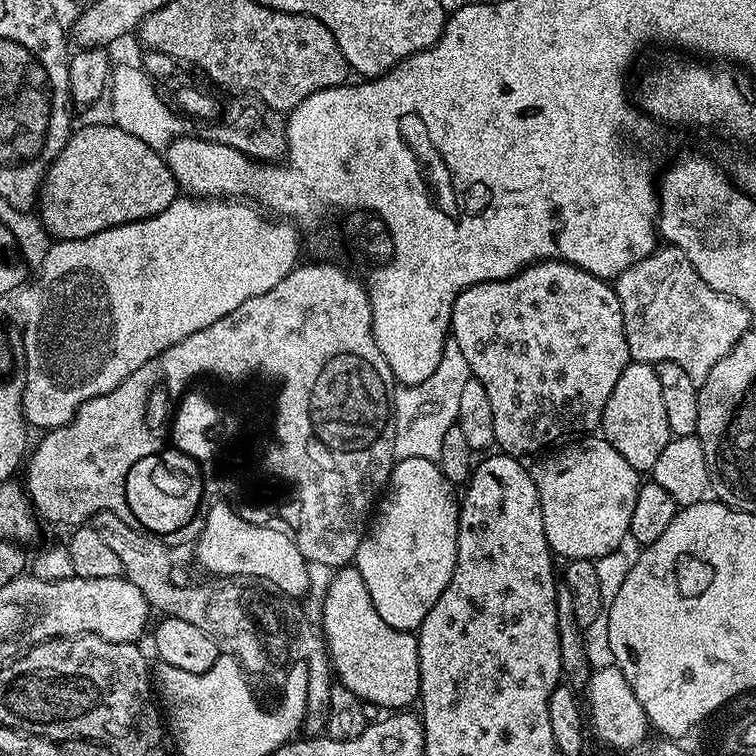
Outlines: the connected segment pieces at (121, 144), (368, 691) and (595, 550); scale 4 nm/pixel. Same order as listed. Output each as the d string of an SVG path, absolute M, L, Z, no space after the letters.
M111 122L88 124L85 128L77 127L73 131L58 158L48 167L38 197L38 219L48 231L49 237L56 240L77 240L90 238L90 234L98 234L114 226L150 218L169 208L176 199L178 199L176 179L157 149L146 146L142 138L126 134L126 130Z
M355 566L335 569L328 593L319 609L324 623L322 639L328 647L335 679L346 686L365 705L377 704L384 710L404 710L417 703L420 695L418 646L412 632L403 632L382 622L374 610L370 590Z
M588 434L575 441L576 448L561 447L561 452L553 451L553 456L545 455L537 468L534 468L534 479L538 498L542 506L542 526L546 530L548 546L557 557L564 556L569 560L594 560L609 556L621 547L620 543L629 539L630 518L634 515L634 498L642 483L641 473L637 472L610 442L600 434Z

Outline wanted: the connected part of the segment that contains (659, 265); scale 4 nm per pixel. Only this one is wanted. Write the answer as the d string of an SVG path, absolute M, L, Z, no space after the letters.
M671 246L657 247L642 262L630 266L616 277L614 287L622 306L629 357L653 366L678 362L698 386L750 328L746 306L706 286L690 266L690 258Z

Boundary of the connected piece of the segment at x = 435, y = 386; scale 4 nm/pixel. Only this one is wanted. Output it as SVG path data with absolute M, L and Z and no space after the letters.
M449 339L444 343L442 362L438 362L438 370L426 378L426 382L400 386L392 397L392 421L394 422L394 454L396 460L406 458L426 458L435 460L442 450L442 437L446 430L456 423L458 405L466 382L473 379L470 366L466 366L466 358L459 348L458 342Z

